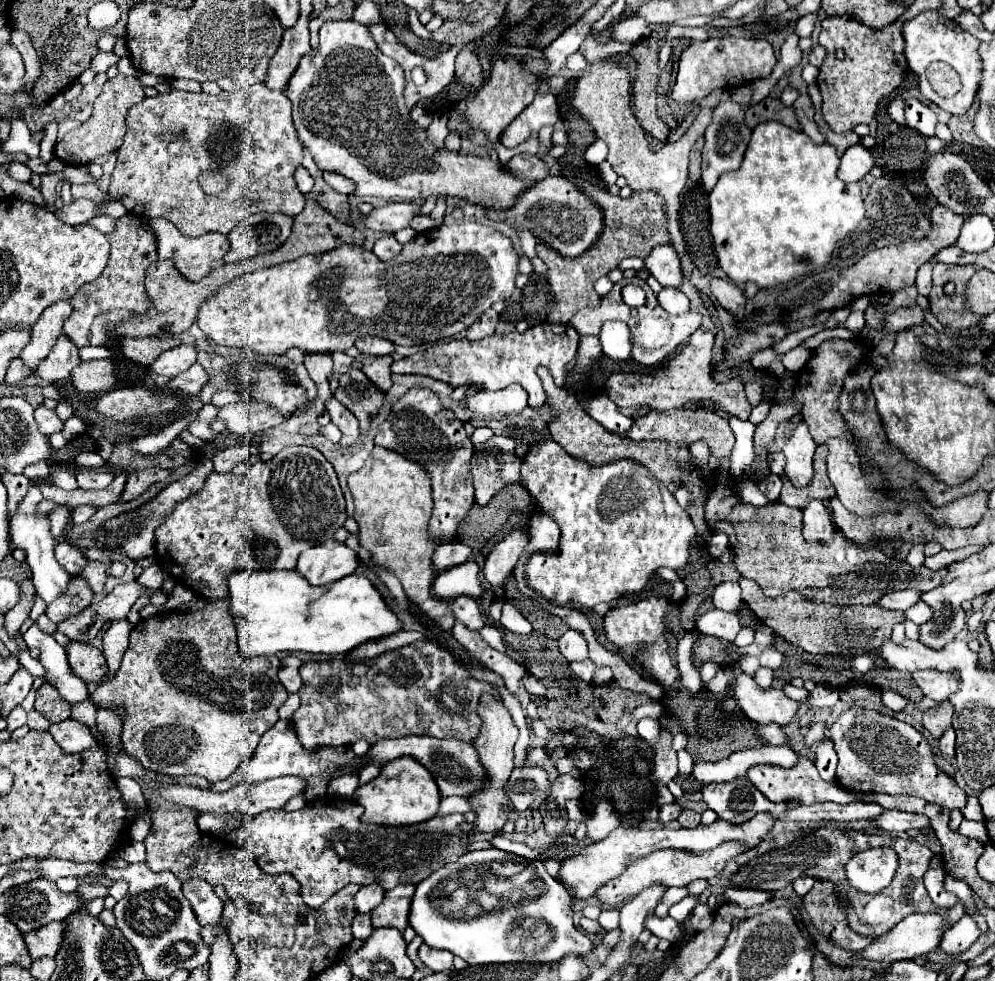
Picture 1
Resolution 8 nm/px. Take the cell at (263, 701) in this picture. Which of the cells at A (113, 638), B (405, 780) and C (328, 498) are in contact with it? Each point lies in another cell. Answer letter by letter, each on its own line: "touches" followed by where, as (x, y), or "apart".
A: touches (123, 653)
B: apart
C: touches (217, 598)

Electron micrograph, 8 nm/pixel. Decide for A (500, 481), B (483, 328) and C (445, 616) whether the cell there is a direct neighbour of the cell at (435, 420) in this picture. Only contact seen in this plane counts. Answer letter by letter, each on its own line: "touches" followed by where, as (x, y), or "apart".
A: touches (471, 474)
B: apart
C: touches (430, 484)

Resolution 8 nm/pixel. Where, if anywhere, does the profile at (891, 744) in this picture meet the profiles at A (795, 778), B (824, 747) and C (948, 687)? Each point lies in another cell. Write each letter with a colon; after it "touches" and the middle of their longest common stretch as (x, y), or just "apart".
A: touches (842, 787)
B: touches (836, 756)
C: apart

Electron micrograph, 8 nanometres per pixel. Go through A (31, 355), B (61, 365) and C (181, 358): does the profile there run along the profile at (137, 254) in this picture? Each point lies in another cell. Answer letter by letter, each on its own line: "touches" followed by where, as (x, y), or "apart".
A: touches (68, 316)
B: touches (71, 340)
C: apart

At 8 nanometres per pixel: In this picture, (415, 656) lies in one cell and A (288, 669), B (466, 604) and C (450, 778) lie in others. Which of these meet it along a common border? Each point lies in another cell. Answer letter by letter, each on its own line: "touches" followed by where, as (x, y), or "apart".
A: touches (300, 678)
B: apart
C: touches (422, 734)

